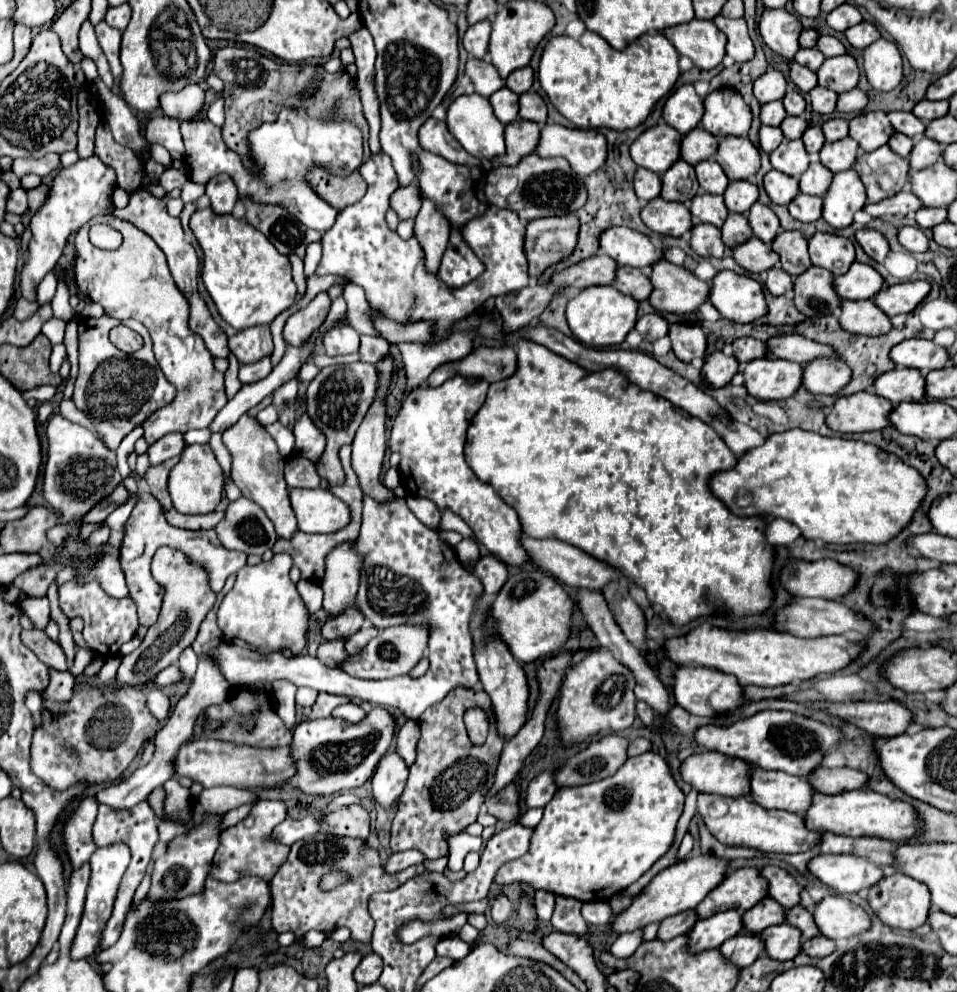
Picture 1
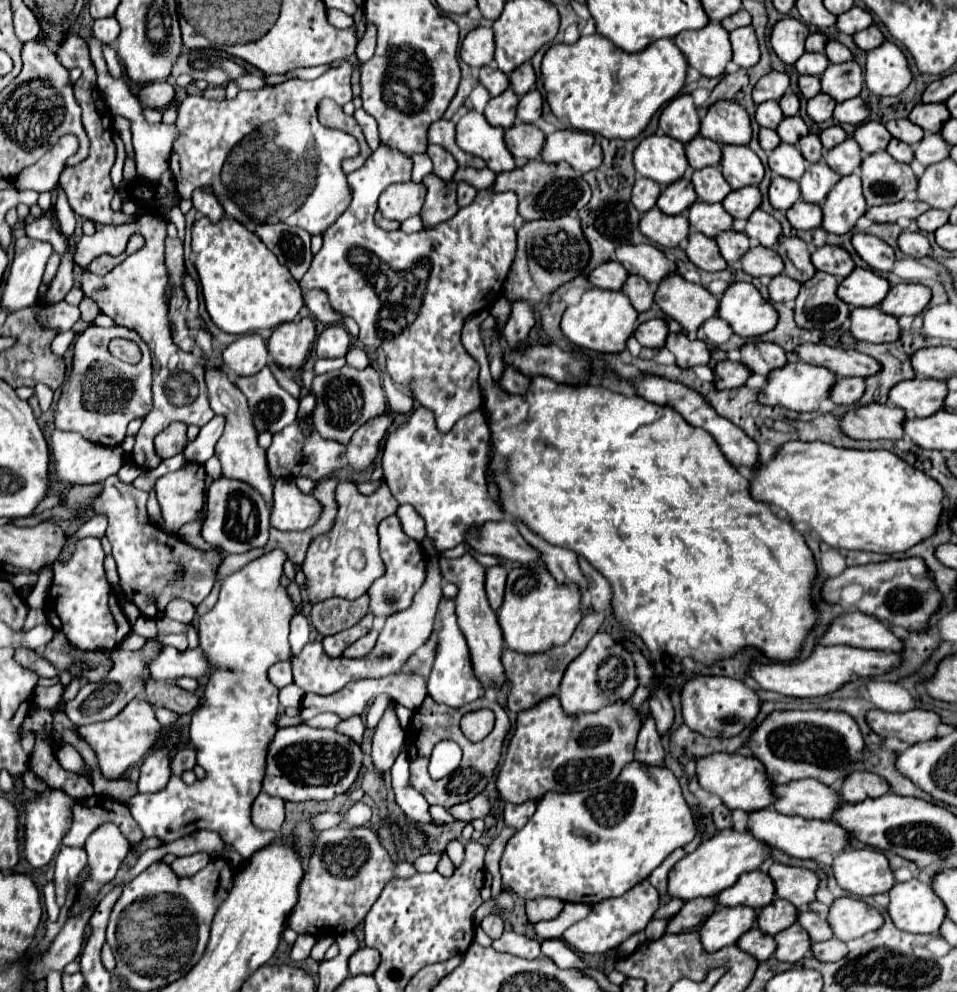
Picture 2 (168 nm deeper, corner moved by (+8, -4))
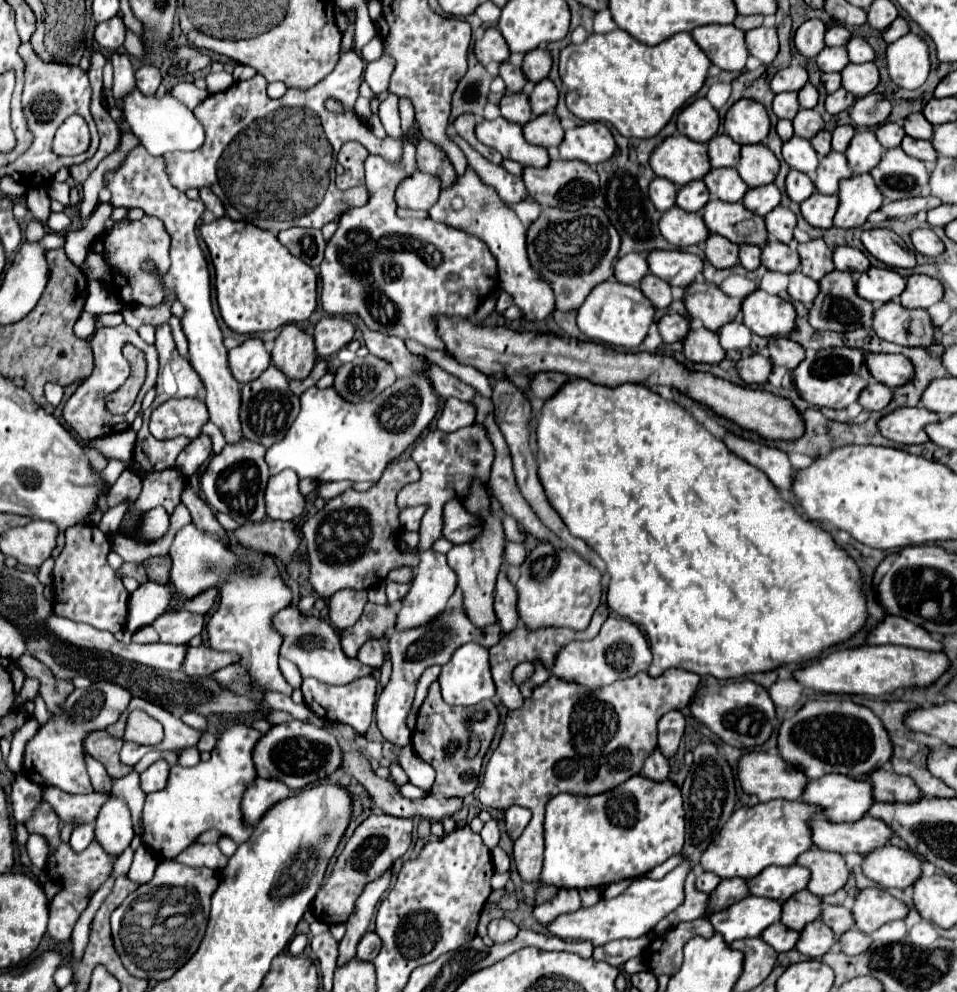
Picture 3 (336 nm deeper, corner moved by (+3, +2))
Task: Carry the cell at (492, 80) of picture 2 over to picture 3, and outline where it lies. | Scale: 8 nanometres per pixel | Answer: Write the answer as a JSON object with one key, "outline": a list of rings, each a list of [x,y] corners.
{"outline":[[[503,62],[503,64],[501,64],[501,72],[499,72],[499,76],[505,80],[505,84],[507,84],[507,92],[521,92],[523,86],[527,84],[523,70],[517,68],[517,66],[513,66],[511,62]]]}

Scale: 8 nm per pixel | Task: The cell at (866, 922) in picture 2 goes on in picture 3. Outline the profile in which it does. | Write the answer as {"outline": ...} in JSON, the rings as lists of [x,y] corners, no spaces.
{"outline":[[[883,888],[861,890],[861,894],[857,896],[855,906],[853,906],[855,926],[865,934],[875,932],[877,928],[881,928],[883,924],[887,924],[891,920],[905,918],[907,912],[909,912],[907,904],[903,900],[893,898]]]}

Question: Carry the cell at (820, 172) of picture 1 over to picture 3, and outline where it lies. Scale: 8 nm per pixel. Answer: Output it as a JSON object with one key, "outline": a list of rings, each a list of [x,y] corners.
{"outline":[[[829,152],[817,168],[817,178],[815,178],[815,188],[821,194],[837,194],[839,182],[853,176],[849,170],[847,158],[841,152]]]}

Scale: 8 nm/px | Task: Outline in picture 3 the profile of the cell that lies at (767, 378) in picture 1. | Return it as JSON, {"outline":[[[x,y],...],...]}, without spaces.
{"outline":[[[835,346],[819,350],[813,358],[805,358],[795,370],[793,370],[793,384],[803,400],[807,400],[811,406],[817,408],[847,408],[849,404],[857,402],[857,396],[863,392],[863,388],[869,384],[869,370],[865,366],[865,354],[859,348],[849,346]]]}

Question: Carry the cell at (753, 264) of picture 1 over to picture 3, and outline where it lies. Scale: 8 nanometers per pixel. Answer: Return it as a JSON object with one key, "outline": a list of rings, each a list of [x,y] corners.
{"outline":[[[771,240],[761,254],[761,262],[765,268],[773,270],[773,272],[783,272],[783,274],[791,274],[799,268],[801,258],[797,254],[797,250],[791,250],[787,244]]]}

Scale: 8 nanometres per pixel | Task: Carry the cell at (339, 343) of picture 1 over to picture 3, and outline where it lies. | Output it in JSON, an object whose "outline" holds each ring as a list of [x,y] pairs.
{"outline":[[[323,316],[315,326],[315,350],[323,356],[333,356],[345,348],[355,334],[355,326],[349,318],[343,316]]]}

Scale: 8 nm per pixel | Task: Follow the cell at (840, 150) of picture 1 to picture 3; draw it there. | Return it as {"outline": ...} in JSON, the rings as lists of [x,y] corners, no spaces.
{"outline":[[[857,130],[845,156],[847,156],[849,168],[855,174],[865,174],[865,172],[871,172],[879,164],[883,152],[885,152],[885,148],[879,144],[875,132]]]}

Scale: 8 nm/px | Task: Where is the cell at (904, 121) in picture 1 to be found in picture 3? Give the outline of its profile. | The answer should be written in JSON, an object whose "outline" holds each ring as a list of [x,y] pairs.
{"outline":[[[911,114],[903,122],[903,128],[905,128],[907,136],[923,138],[923,140],[931,140],[933,138],[933,124],[929,124],[923,114]]]}

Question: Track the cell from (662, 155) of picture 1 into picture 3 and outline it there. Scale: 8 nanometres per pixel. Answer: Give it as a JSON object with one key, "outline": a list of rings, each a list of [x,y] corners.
{"outline":[[[681,134],[665,138],[661,146],[653,150],[649,164],[659,178],[667,178],[677,186],[703,180],[711,170],[707,144],[693,142]]]}

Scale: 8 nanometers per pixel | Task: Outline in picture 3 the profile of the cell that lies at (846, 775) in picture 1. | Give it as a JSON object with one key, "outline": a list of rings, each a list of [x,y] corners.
{"outline":[[[887,768],[875,770],[869,780],[873,782],[873,796],[877,802],[905,802],[905,804],[913,804],[917,800],[921,800],[921,790],[917,788],[917,784],[913,782],[913,778],[909,776],[901,776],[895,774]]]}

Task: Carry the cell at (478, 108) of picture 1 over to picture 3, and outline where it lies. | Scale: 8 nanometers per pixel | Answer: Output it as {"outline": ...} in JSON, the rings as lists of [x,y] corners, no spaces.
{"outline":[[[495,118],[495,120],[483,120],[477,124],[477,140],[493,150],[499,150],[503,158],[515,160],[523,166],[535,166],[535,168],[545,168],[549,164],[549,154],[547,148],[529,144],[523,140],[523,130],[521,126],[505,120],[505,118]]]}

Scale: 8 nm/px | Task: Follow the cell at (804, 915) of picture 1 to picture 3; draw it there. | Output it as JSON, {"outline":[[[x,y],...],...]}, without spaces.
{"outline":[[[825,906],[823,914],[821,914],[821,920],[827,926],[831,926],[837,936],[841,936],[841,932],[847,932],[855,924],[853,912],[843,908],[843,906]]]}

